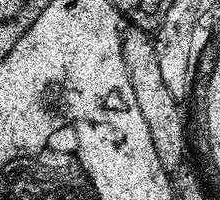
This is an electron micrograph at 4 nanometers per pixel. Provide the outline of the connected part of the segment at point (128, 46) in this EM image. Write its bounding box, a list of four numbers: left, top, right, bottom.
[122,25,186,172]

